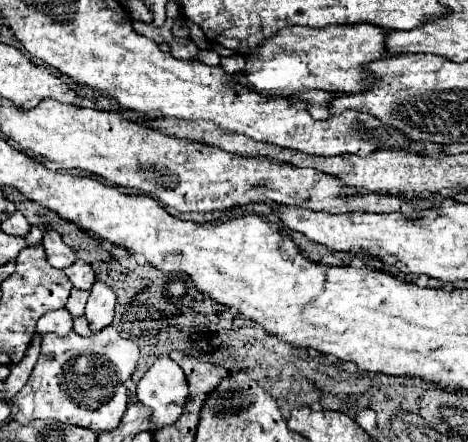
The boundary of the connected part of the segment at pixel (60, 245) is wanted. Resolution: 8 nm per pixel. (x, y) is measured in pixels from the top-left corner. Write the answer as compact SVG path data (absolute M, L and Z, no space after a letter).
M47 231L43 235L43 247L45 247L45 253L47 253L47 261L55 269L65 269L65 267L73 265L73 261L77 259L75 253L63 243L63 239L57 231Z

